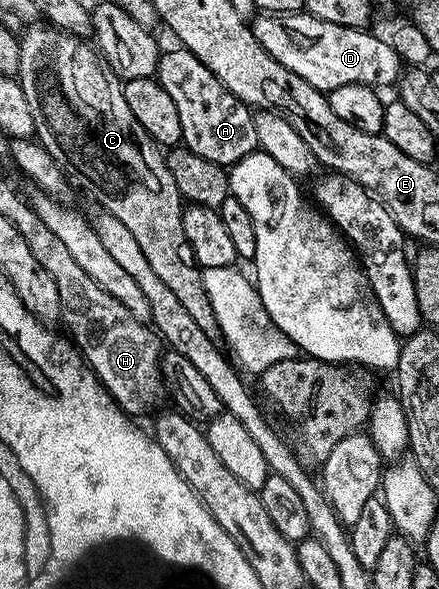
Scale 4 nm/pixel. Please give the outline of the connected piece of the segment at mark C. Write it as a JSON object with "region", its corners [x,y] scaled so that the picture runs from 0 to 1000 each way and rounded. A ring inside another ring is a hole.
{"region":[[[105,37],[64,48],[71,49],[50,56],[43,71],[48,112],[39,134],[66,170],[87,243],[112,255],[116,267],[164,307],[171,304],[189,312],[214,345],[228,346],[241,360],[257,363],[257,370],[267,370],[267,377],[278,377],[294,389],[294,397],[312,404],[358,472],[367,472],[367,479],[376,479],[376,486],[403,499],[412,520],[421,520],[421,528],[449,547],[449,553],[458,553],[458,560],[467,560],[472,570],[497,572],[494,538],[460,484],[462,457],[444,447],[444,433],[421,404],[421,341],[408,331],[403,309],[394,309],[394,295],[385,295],[374,253],[339,234],[339,228],[330,228],[330,214],[303,200],[303,187],[294,187],[294,173],[285,173],[282,138],[253,121],[241,102],[191,63],[164,61],[159,54],[141,54]]]}

